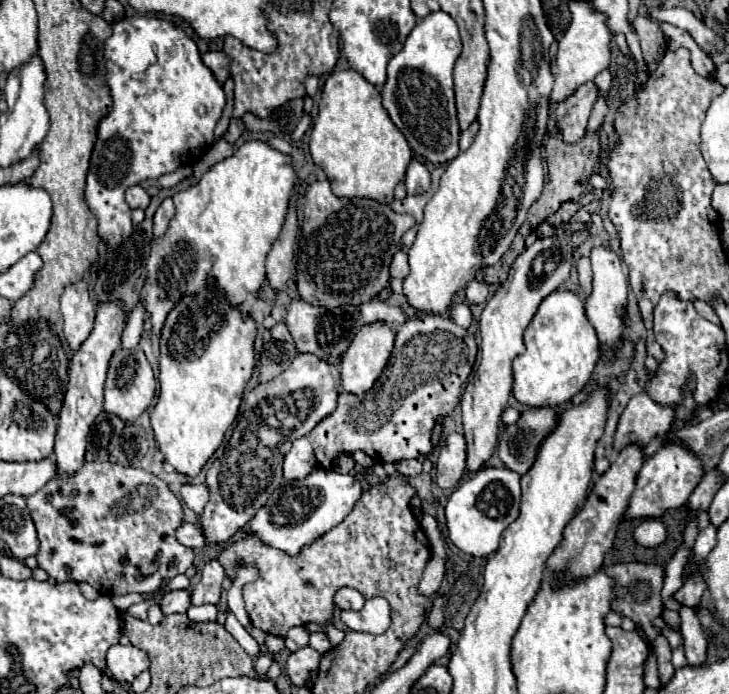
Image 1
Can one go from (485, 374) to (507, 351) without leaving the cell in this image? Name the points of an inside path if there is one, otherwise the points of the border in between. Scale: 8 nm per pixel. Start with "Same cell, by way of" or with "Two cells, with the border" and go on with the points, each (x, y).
Same cell, by way of (493, 362)

